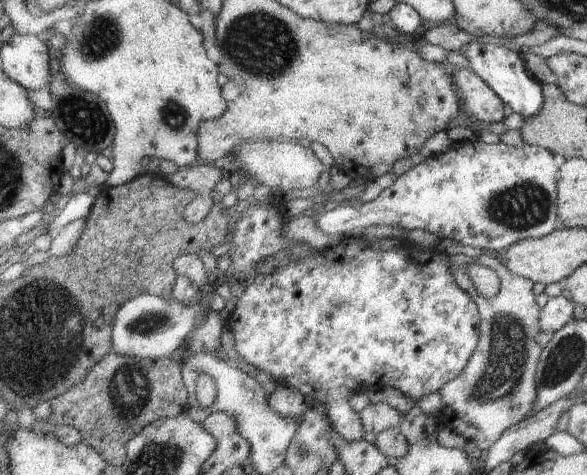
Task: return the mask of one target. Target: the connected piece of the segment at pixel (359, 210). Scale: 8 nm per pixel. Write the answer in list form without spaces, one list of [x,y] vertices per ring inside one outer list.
[[[480,140],[460,141],[452,142],[450,148],[446,150],[442,155],[432,155],[426,161],[418,164],[418,167],[408,170],[405,174],[398,175],[397,180],[391,186],[388,186],[379,197],[372,202],[361,203],[357,201],[349,200],[347,203],[335,204],[328,206],[327,210],[323,211],[322,216],[316,218],[315,223],[324,234],[343,234],[347,236],[354,228],[364,228],[368,226],[377,225],[389,225],[405,229],[406,231],[412,231],[413,229],[421,229],[434,234],[439,240],[452,239],[463,245],[474,246],[479,248],[485,253],[490,255],[499,255],[500,251],[514,245],[516,242],[525,239],[538,239],[555,232],[556,230],[563,229],[563,222],[557,216],[557,178],[559,168],[554,162],[554,155],[544,148],[523,145],[520,147],[507,146],[505,143],[499,144],[485,144]]]

